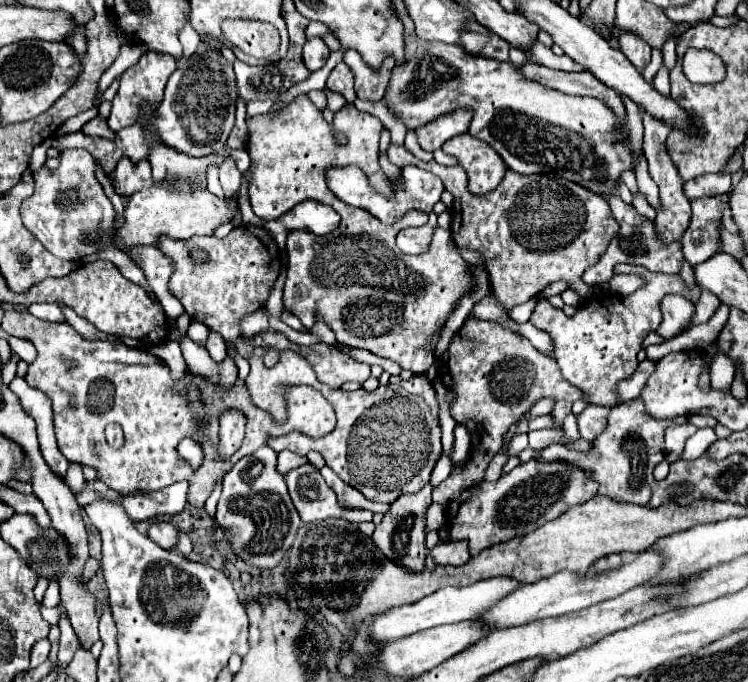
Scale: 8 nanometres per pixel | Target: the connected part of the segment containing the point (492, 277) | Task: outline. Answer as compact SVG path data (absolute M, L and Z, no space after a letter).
M390 146L388 158L398 168L412 164L436 174L444 182L444 188L454 196L452 240L462 250L482 252L492 296L506 312L534 298L548 284L558 280L568 282L581 298L589 296L592 288L584 284L582 274L598 262L612 236L618 232L618 224L604 196L564 178L550 174L524 176L510 168L496 190L472 194L466 182L468 176L464 176L458 166L448 168L438 162L422 162L404 146Z

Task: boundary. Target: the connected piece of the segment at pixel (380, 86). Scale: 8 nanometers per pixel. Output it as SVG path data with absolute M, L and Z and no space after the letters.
M346 50L344 52L344 62L352 68L354 72L354 90L358 98L364 100L382 100L384 90L388 86L392 68L394 68L394 58L388 56L384 58L382 66L378 70L372 70L362 58L358 50Z

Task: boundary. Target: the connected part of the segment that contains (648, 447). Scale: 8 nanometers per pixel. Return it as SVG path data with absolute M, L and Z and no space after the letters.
M636 398L632 402L612 406L610 416L608 416L608 426L606 430L594 440L594 446L598 452L594 454L580 454L574 450L566 450L562 444L550 444L544 450L532 450L526 448L518 454L522 462L528 462L530 458L540 458L544 462L550 460L566 460L576 464L578 468L586 470L592 474L596 482L600 482L598 494L618 498L620 502L634 502L646 506L650 502L652 494L652 484L654 484L654 468L658 462L664 460L666 446L664 446L664 432L666 428L674 424L674 420L654 420L642 410L642 402Z

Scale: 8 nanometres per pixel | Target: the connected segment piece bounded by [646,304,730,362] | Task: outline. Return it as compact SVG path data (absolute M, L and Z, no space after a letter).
M720 304L720 308L716 310L716 314L706 322L706 324L698 324L698 326L690 326L684 334L680 334L674 340L662 342L662 344L654 344L650 346L650 350L646 350L650 360L660 360L662 356L670 354L670 352L680 352L680 350L702 350L708 344L712 344L712 340L716 338L716 334L724 328L726 320L728 320L728 312L730 308L726 304Z

